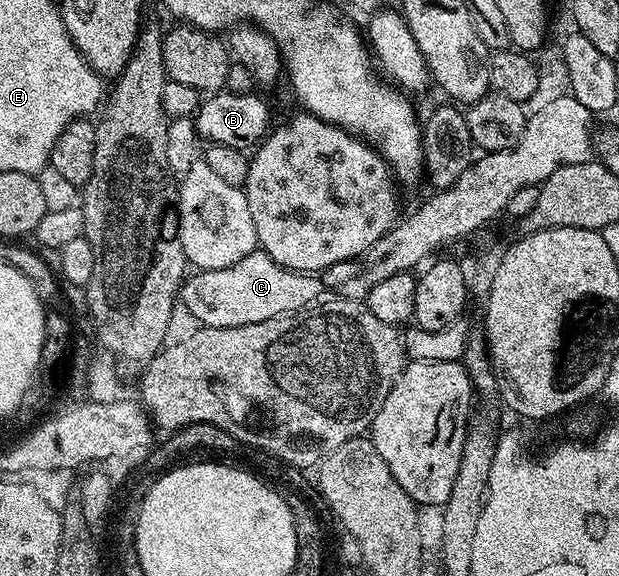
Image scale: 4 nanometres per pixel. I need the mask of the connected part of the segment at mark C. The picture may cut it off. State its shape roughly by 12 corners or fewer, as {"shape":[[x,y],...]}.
{"shape":[[256,250],[187,275],[180,304],[207,328],[315,303],[319,277]]}

